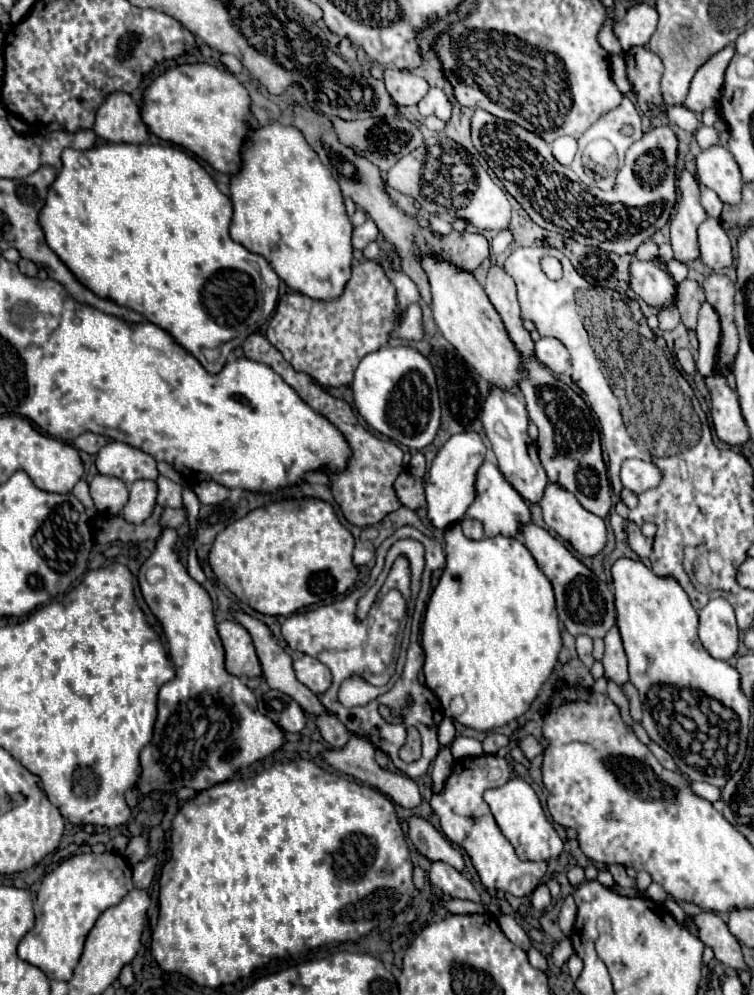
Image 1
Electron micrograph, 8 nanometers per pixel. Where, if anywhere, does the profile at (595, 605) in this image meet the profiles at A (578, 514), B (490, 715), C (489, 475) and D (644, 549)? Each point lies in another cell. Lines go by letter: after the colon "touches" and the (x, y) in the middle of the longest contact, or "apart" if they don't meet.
A: touches (554, 534)
B: touches (545, 576)
C: touches (521, 525)
D: apart

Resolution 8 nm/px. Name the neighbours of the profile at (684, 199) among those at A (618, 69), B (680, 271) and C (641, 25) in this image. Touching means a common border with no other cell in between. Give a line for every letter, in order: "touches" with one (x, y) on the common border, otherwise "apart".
A: apart
B: touches (680, 260)
C: apart

